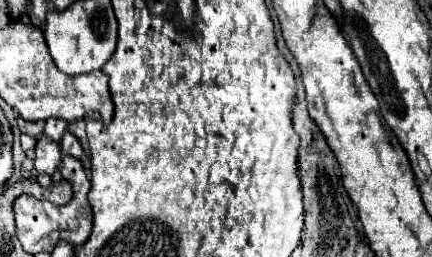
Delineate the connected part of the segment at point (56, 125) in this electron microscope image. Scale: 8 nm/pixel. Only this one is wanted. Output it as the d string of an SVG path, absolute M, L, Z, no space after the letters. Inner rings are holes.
M51 117L51 119L45 121L45 135L49 135L51 139L61 141L65 129L67 129L67 121L63 121L63 119L55 119L55 117Z

